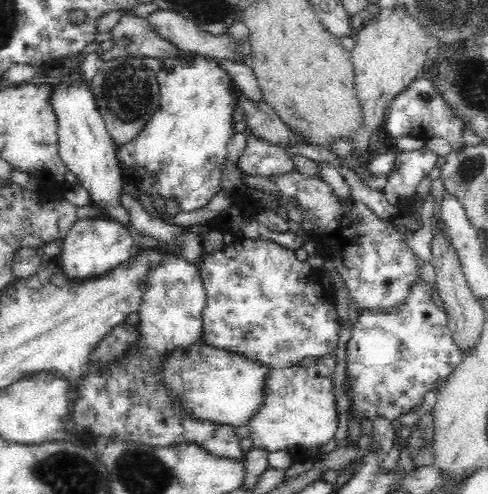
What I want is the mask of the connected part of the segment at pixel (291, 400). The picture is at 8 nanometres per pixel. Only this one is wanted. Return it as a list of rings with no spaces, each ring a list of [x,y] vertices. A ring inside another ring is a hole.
[[[336,352],[318,357],[318,364],[314,367],[305,368],[302,365],[284,369],[268,369],[264,376],[264,383],[261,386],[262,400],[259,410],[256,411],[247,422],[248,438],[252,440],[252,448],[259,448],[266,452],[276,450],[311,450],[312,458],[321,456],[320,448],[329,440],[334,438],[338,428],[338,418],[335,406],[334,387],[332,387],[332,376],[338,364]]]

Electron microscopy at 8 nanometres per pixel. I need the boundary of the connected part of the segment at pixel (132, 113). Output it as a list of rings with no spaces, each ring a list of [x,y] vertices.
[[[137,56],[119,57],[97,63],[97,75],[91,80],[92,96],[106,130],[115,144],[131,139],[158,110],[159,84],[156,72]]]

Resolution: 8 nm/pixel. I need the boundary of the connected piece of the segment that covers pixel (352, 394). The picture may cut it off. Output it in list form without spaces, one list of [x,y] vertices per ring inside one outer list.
[[[419,280],[415,284],[411,285],[411,294],[407,302],[396,309],[393,309],[389,314],[372,314],[369,311],[363,311],[359,314],[357,321],[353,324],[351,330],[351,336],[346,346],[346,360],[344,360],[344,368],[346,368],[346,378],[344,378],[344,392],[350,400],[350,409],[348,410],[348,418],[354,418],[354,422],[362,422],[362,420],[368,420],[368,422],[376,422],[378,418],[382,420],[398,420],[401,416],[406,414],[412,414],[416,412],[422,404],[424,404],[424,394],[429,390],[432,390],[432,384],[435,382],[444,382],[448,379],[448,376],[452,375],[452,372],[456,371],[456,368],[463,362],[463,356],[461,352],[457,350],[456,343],[454,342],[446,312],[443,308],[438,307],[433,298],[433,290],[431,285]]]

